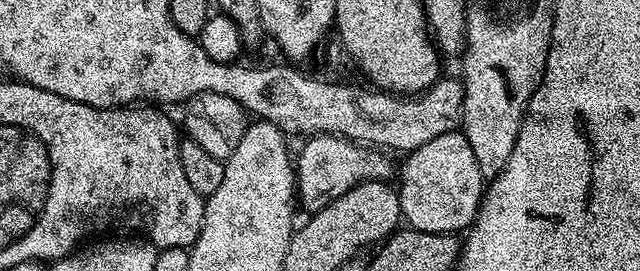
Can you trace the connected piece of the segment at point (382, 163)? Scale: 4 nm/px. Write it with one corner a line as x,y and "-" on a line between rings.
319,134
319,135
313,135
312,137
309,137
305,142
307,142
299,156
297,154
296,156
296,167
295,167
295,177
296,177
296,196
300,205
300,202
303,206
304,209
308,210
307,213
313,214
323,207
326,207
330,201
334,201
336,197
339,197
340,195
344,194
347,192
349,189
353,188
355,184
360,184
362,182
365,182
367,180
383,180
387,181
390,178
390,174
394,172
394,166
392,170
392,164
391,162
387,159
389,158
382,150
378,148
372,148
370,149
369,147
366,147
362,144
351,142
346,138
340,138
336,135
332,134

